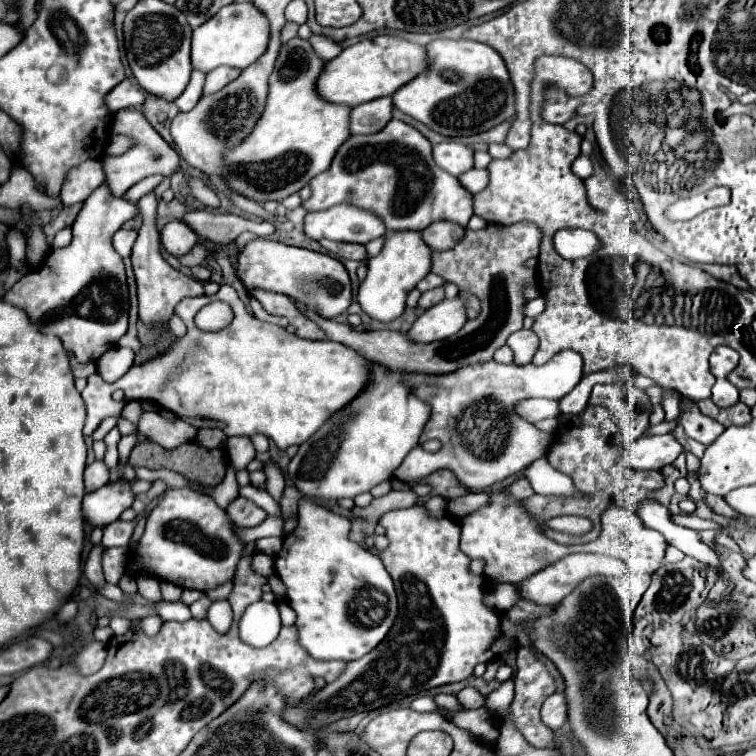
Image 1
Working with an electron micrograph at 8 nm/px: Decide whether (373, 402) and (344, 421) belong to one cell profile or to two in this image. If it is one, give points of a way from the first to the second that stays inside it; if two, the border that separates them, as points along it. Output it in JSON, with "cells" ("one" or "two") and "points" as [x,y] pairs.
{"cells":"one","points":[[357,407]]}

